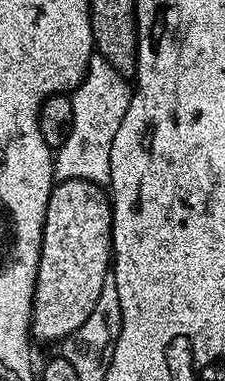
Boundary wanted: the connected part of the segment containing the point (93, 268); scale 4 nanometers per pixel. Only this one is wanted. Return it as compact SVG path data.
M65 179L56 182L51 189L49 205L45 211L43 241L37 281L35 282L35 301L31 306L31 333L36 340L51 343L66 339L73 329L78 329L89 317L97 297L101 297L101 285L112 270L111 254L111 201L108 192L100 184Z

